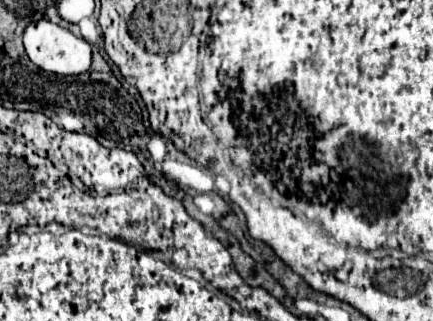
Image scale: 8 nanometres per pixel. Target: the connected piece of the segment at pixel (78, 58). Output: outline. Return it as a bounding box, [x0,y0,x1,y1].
[23,20,91,76]

